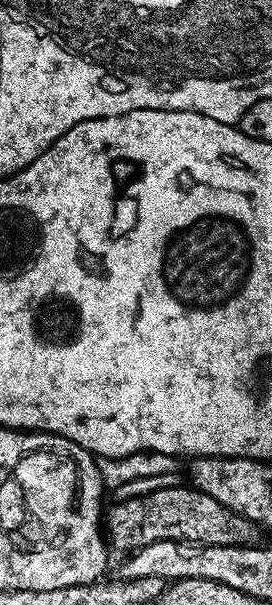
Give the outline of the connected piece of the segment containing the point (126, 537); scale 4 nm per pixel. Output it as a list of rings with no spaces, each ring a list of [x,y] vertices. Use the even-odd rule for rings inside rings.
[[[171,485],[168,489],[155,489],[152,493],[131,497],[128,501],[119,501],[112,509],[110,506],[105,513],[105,533],[110,544],[114,548],[116,545],[119,549],[127,549],[126,551],[143,549],[149,543],[162,541],[198,541],[200,545],[246,545],[248,547],[256,544],[256,522],[229,511],[229,507],[221,507],[217,499],[209,499],[209,495],[205,495],[200,489],[183,485]]]

